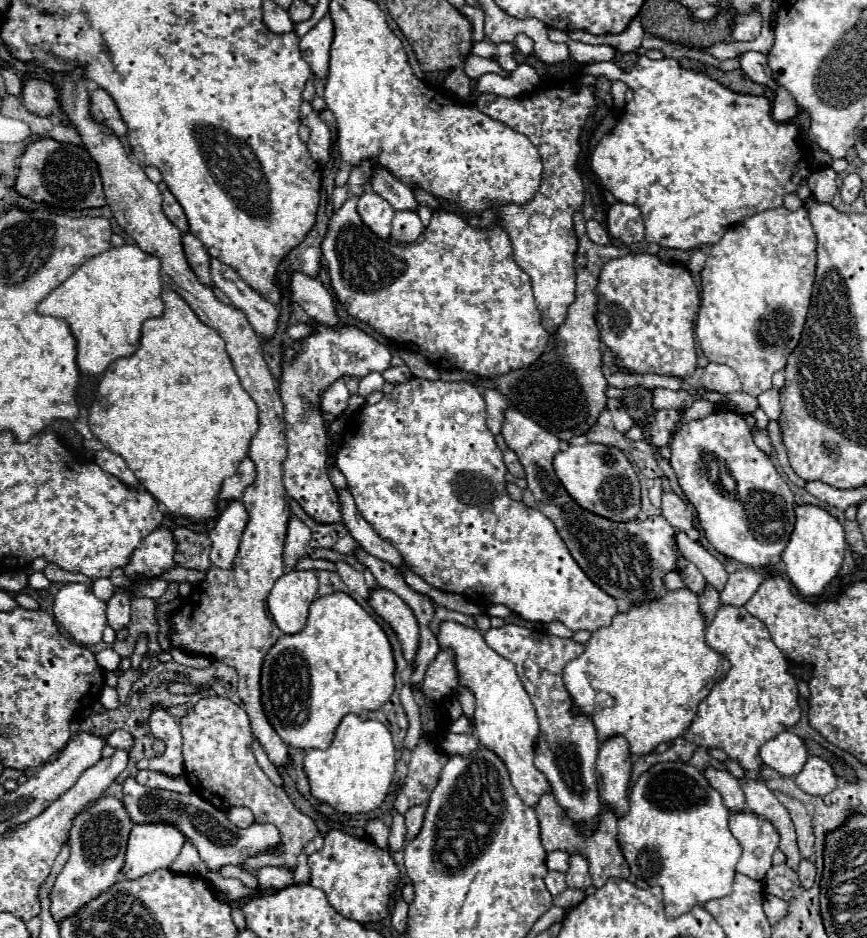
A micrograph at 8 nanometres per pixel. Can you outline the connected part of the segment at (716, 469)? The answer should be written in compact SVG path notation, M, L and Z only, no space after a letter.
M658 410L654 418L648 418L644 440L656 448L670 444L670 464L698 512L708 542L720 554L750 568L778 564L796 522L794 496L770 458L756 448L746 420L738 412L716 410L706 418L686 422L670 436L678 418L676 410Z

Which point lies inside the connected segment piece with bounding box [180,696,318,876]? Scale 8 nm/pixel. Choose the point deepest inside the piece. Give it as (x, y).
(218, 760)

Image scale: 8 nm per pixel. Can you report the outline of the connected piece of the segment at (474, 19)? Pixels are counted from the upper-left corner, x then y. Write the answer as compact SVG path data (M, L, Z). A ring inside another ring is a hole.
M464 6L464 8L460 8L460 12L472 22L472 26L474 26L474 42L480 42L480 40L484 40L486 36L484 36L484 12L478 8L478 6Z

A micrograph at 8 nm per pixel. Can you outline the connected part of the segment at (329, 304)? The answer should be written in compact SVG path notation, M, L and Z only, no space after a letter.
M296 272L292 274L290 286L292 286L292 300L300 304L314 322L328 328L336 328L340 324L330 292L316 278Z

